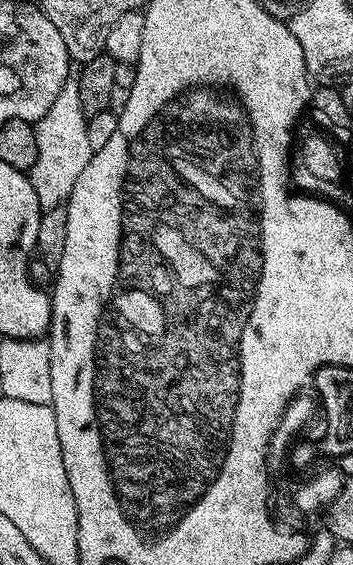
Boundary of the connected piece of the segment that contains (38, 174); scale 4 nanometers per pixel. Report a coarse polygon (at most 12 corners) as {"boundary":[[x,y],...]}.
{"boundary":[[77,78],[34,128],[43,211],[65,204],[92,152]]}

